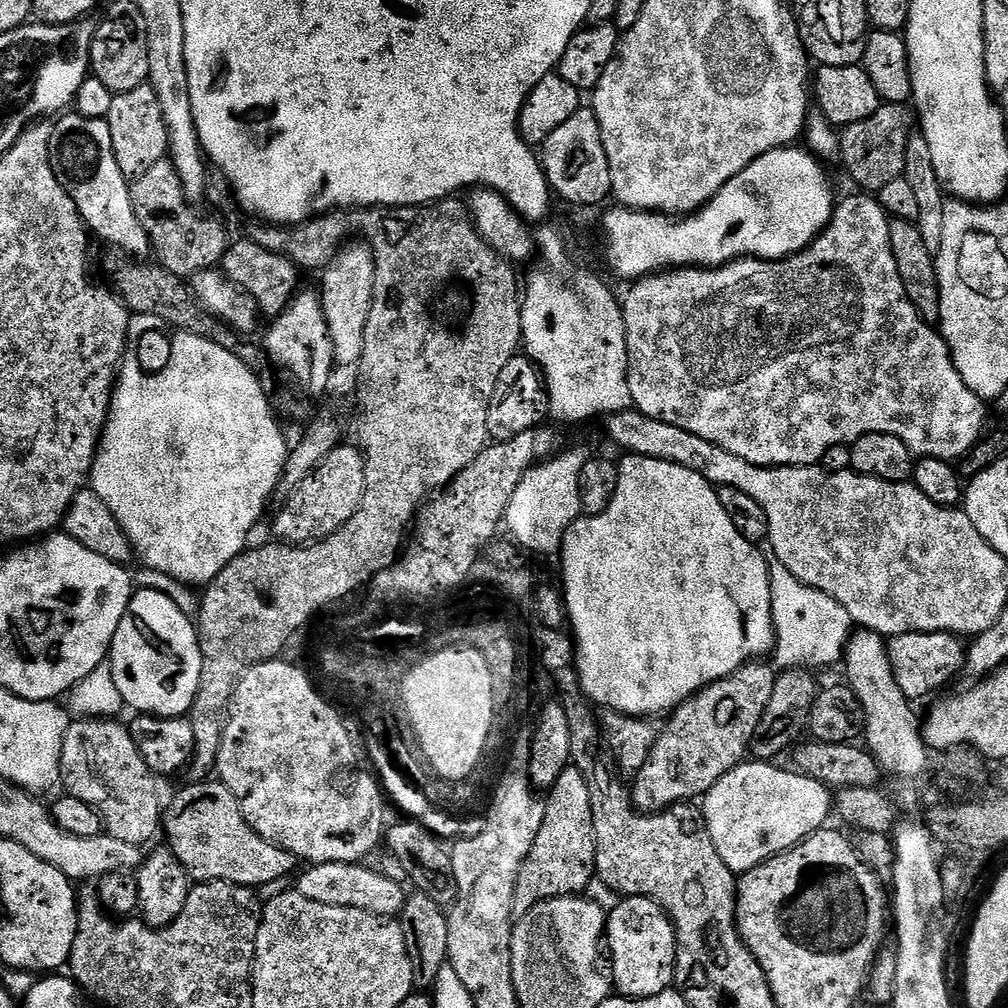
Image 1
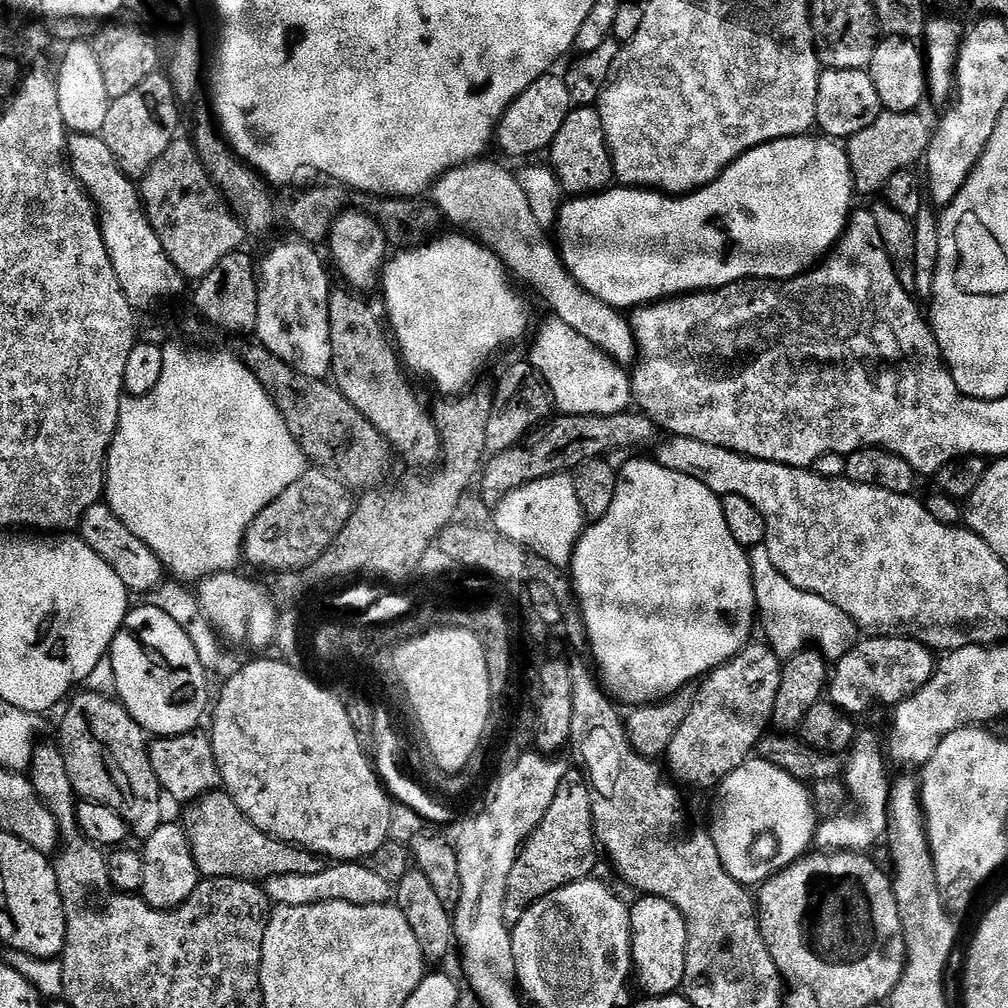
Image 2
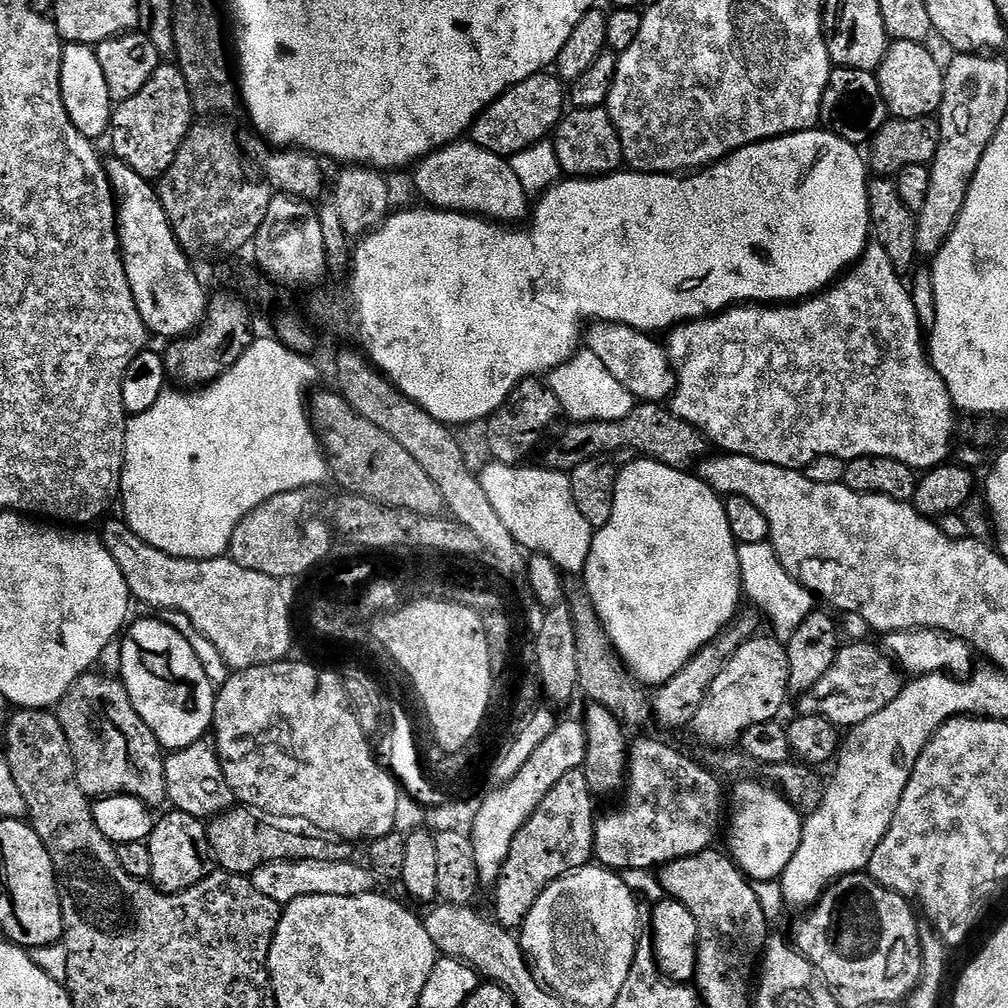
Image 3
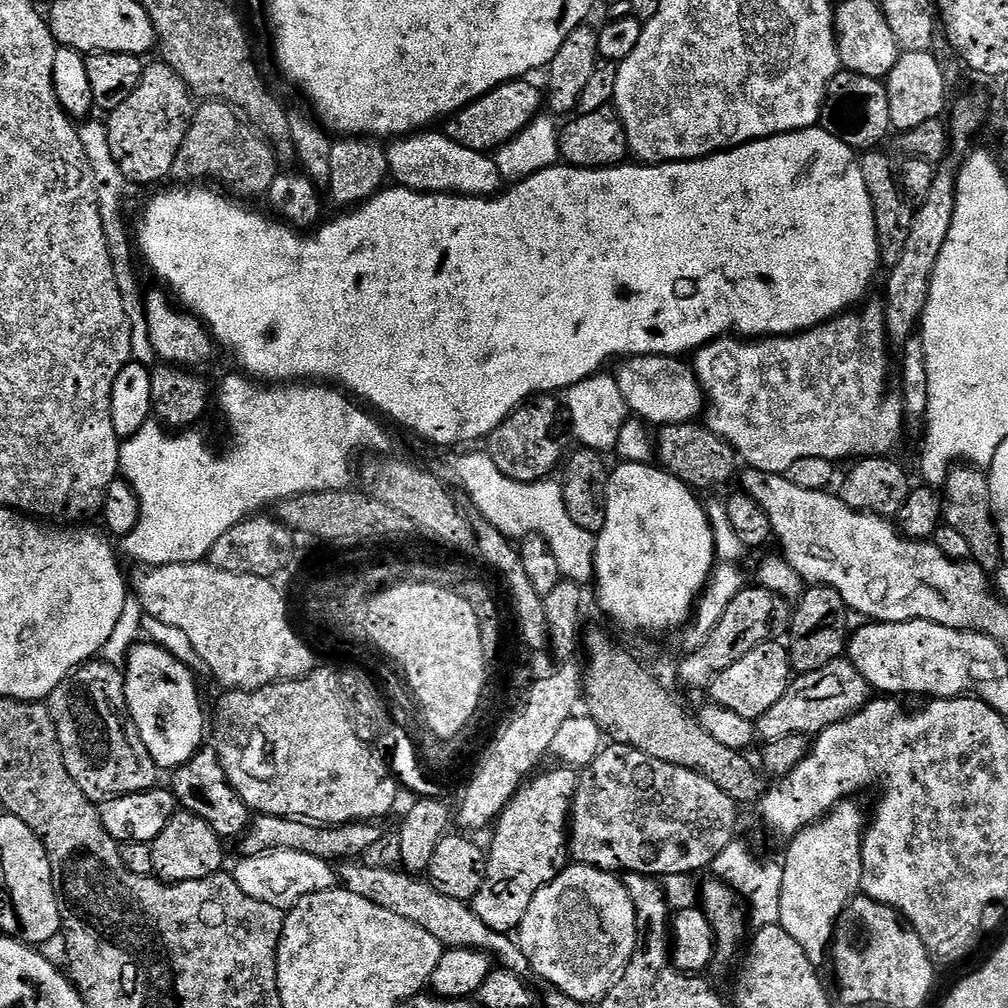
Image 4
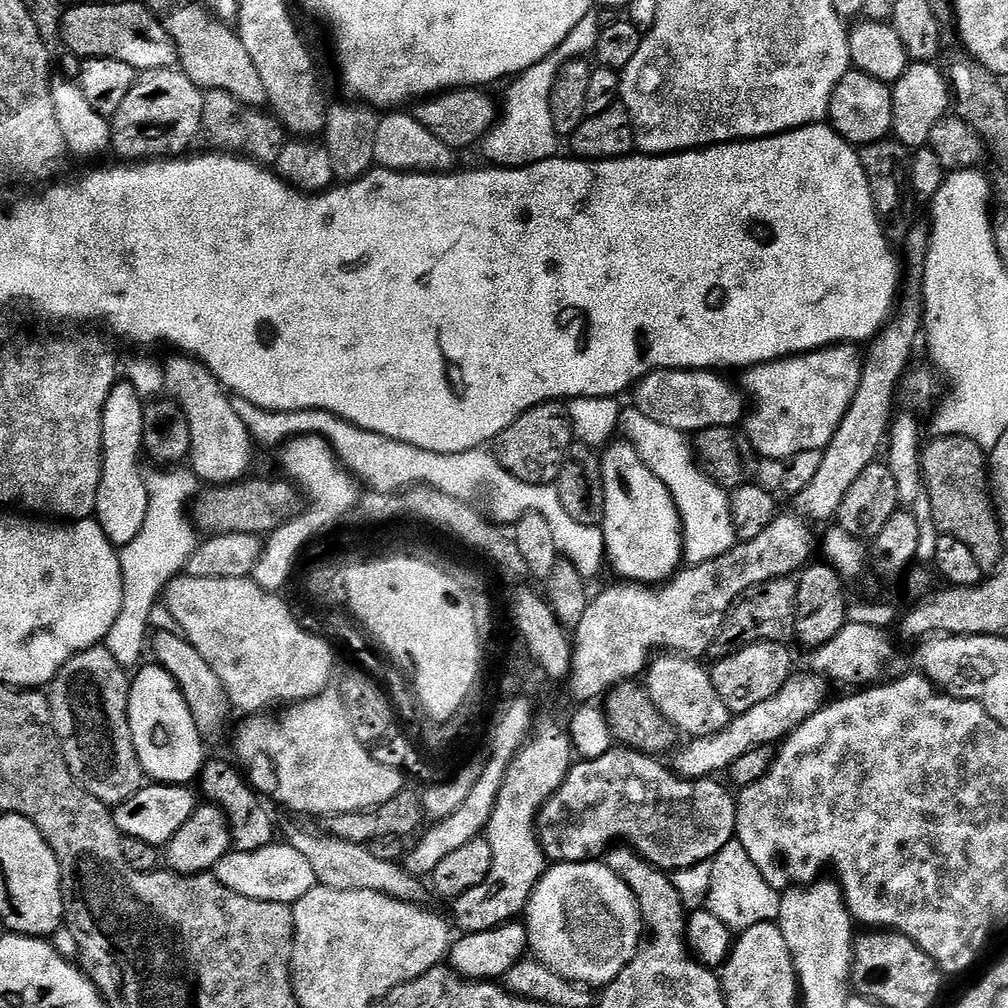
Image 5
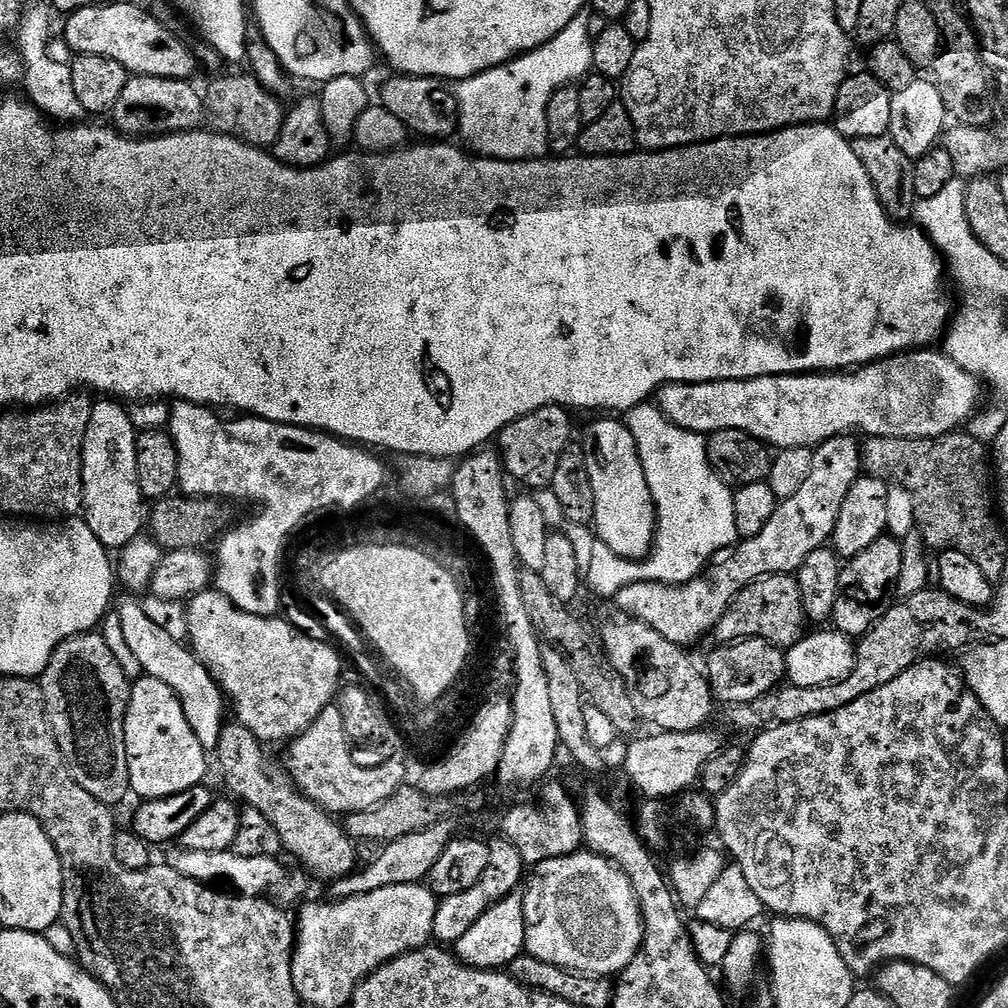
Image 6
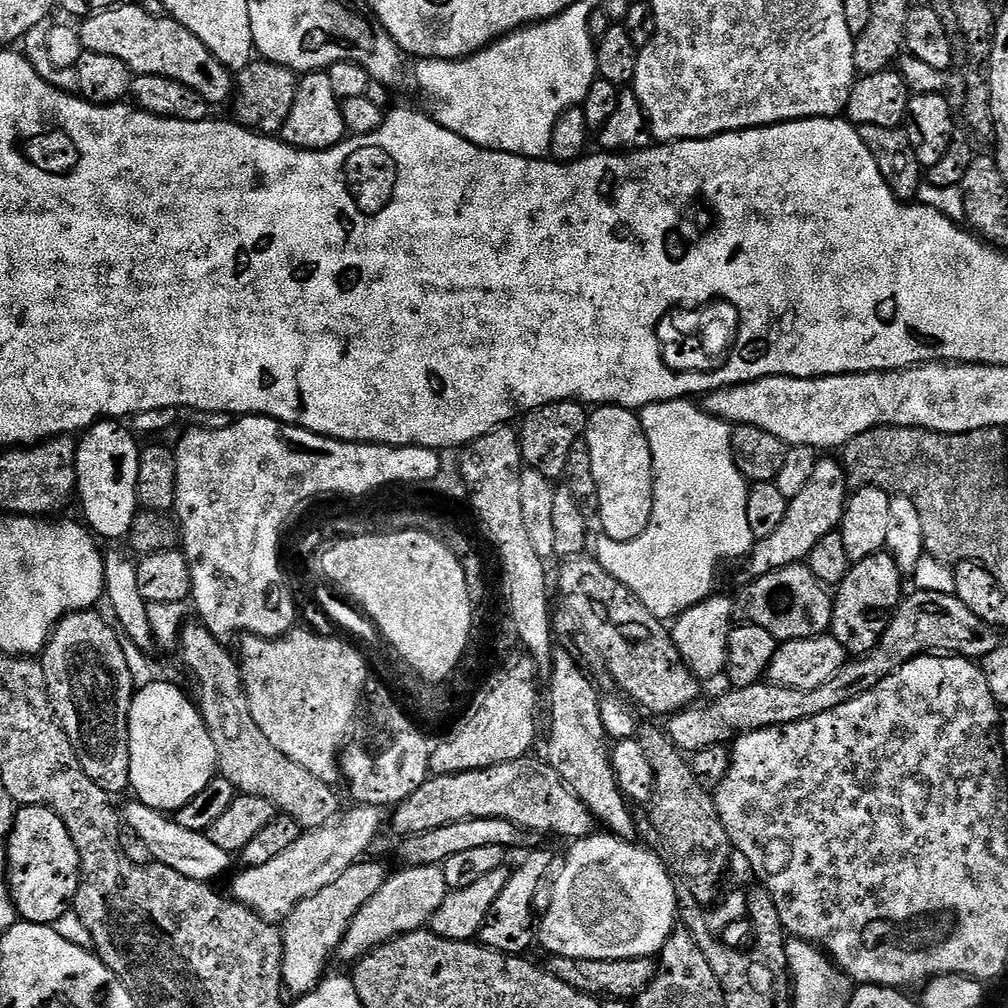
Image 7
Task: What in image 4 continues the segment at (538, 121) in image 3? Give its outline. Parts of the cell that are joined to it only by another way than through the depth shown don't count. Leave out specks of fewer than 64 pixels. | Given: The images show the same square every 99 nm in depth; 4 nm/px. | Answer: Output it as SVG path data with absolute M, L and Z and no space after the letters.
M521 78L501 84L494 91L472 101L455 116L449 117L444 132L452 141L474 151L487 153L507 144L541 113L544 94L530 80Z

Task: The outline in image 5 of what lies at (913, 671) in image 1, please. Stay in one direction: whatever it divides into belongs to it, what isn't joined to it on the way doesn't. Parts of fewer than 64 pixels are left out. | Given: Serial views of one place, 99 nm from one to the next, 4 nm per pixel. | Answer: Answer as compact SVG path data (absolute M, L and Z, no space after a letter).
M811 670L805 672L805 676L799 676L799 674L789 676L782 690L766 698L766 702L758 702L758 706L752 707L751 710L733 715L732 721L718 734L698 736L689 739L685 748L677 747L676 757L672 762L670 761L675 773L686 779L712 778L718 774L715 772L727 773L728 767L738 758L742 758L746 750L779 745L794 729L802 726L802 722L809 720L819 708L829 703L829 681Z

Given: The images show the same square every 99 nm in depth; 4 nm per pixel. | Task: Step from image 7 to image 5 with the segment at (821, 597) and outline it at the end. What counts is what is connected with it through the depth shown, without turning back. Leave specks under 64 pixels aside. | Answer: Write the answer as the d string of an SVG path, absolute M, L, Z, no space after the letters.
M792 578L762 582L746 590L732 603L732 609L718 630L718 638L710 646L708 656L729 656L751 644L769 640L775 644L788 644L795 637L797 581Z

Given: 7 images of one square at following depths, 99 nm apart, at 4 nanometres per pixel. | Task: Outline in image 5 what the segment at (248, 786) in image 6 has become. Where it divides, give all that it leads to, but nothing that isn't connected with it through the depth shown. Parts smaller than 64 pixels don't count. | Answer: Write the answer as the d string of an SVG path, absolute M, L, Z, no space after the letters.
M296 828L289 836L288 843L306 862L310 862L311 869L316 875L317 885L330 890L374 890L378 894L386 894L395 900L405 900L407 904L420 904L423 901L426 884L423 879L410 874L403 863L391 864L380 856L375 856L363 844L342 842L342 838L325 836L323 831L311 832L308 828Z

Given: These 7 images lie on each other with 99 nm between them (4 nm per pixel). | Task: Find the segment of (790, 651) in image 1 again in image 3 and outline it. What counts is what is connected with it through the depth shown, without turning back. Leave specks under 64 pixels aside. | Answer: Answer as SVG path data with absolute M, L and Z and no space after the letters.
M771 543L746 545L736 549L738 566L740 567L740 587L753 609L759 611L765 621L772 623L775 639L784 642L794 634L817 607L817 597L809 588L805 588L780 564Z

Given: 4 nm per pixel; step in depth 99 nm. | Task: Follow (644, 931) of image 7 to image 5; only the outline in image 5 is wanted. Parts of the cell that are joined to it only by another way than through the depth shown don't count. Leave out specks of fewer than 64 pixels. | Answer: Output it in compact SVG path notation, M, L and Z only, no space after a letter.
M604 862L553 863L532 891L522 923L528 929L531 955L554 974L579 986L607 986L614 978L618 978L618 974L634 958L642 939L638 902L626 882L622 882L622 878L618 878L618 874L614 874L614 870L610 870Z

